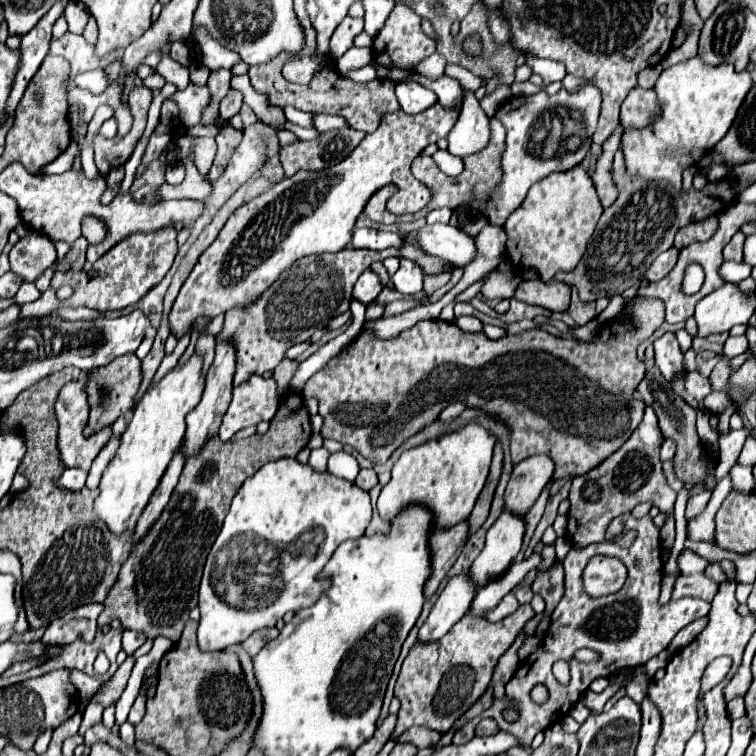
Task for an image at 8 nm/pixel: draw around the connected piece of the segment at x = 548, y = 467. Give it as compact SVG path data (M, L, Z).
M532 456L514 466L504 500L506 510L524 516L540 496L542 488L552 480L554 462L550 456Z

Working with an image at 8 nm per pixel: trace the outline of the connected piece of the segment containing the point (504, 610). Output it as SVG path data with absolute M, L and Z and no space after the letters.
M508 592L502 600L500 600L500 604L494 608L494 610L490 610L490 612L486 612L484 614L484 618L488 620L488 622L498 622L498 620L502 620L504 616L508 616L508 614L512 614L512 612L516 612L518 610L518 600L516 600L516 596L512 594L512 592Z

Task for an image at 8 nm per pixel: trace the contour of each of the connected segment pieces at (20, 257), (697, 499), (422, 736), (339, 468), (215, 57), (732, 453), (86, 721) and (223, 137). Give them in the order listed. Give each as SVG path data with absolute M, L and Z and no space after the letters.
M28 234L20 238L10 252L12 272L20 274L26 282L34 282L56 260L56 248L46 236Z
M698 492L698 494L694 494L694 496L688 500L688 506L686 506L686 518L690 520L690 518L698 516L698 514L706 508L708 500L710 500L710 492Z
M412 726L408 728L396 742L410 742L414 744L416 748L428 748L430 744L434 744L434 740L440 740L440 732L434 732L434 730L428 730L428 728L420 728L420 726Z
M334 452L330 454L330 460L328 460L328 472L338 476L338 478L344 478L344 480L354 480L356 474L358 474L358 462L346 454L346 452Z
M194 26L192 28L192 38L196 42L196 58L200 58L200 62L210 68L210 70L218 70L218 68L232 68L236 62L240 62L240 56L228 48L224 48L222 44L216 44L216 40L212 40L212 36L208 36L206 28Z
M744 426L740 430L732 430L728 436L720 436L719 461L715 469L716 482L719 482L730 468L736 464L736 456L742 450L746 438L750 436L750 428Z
M93 702L86 707L85 712L82 716L82 722L78 733L84 735L88 728L92 727L94 724L99 723L102 720L102 713L104 708L101 704Z
M228 124L228 126L226 126L226 128L216 136L218 152L216 152L214 164L212 164L210 174L208 174L208 178L210 178L210 180L216 180L216 178L224 172L224 168L226 168L226 164L228 164L230 156L232 156L232 154L234 154L234 150L238 148L240 140L242 140L242 134L240 134L240 132L236 132L230 124Z

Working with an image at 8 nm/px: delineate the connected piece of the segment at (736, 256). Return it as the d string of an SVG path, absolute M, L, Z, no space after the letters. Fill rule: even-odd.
M734 234L732 240L724 248L724 260L734 260L742 262L742 244L744 244L744 234Z

